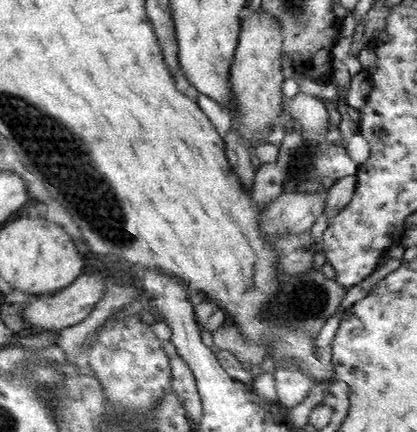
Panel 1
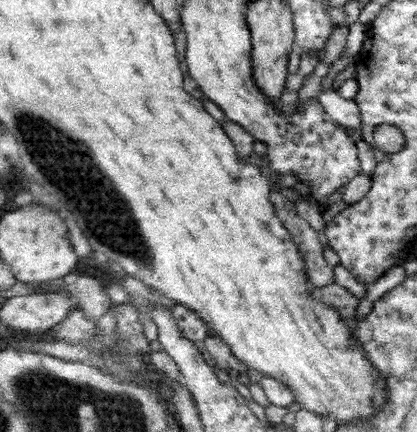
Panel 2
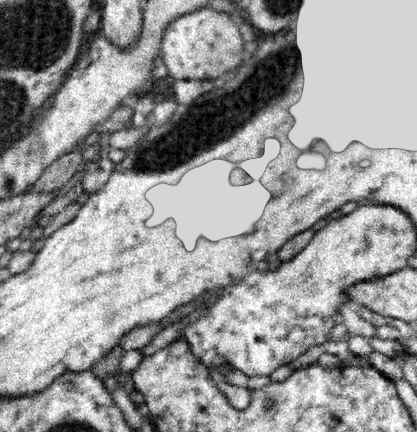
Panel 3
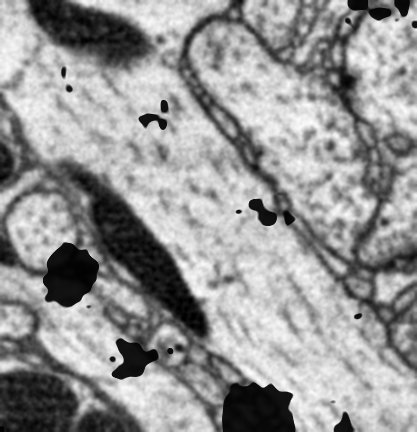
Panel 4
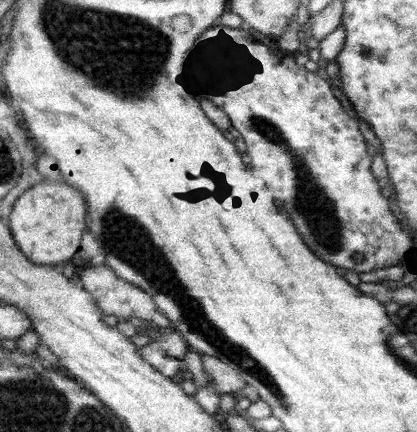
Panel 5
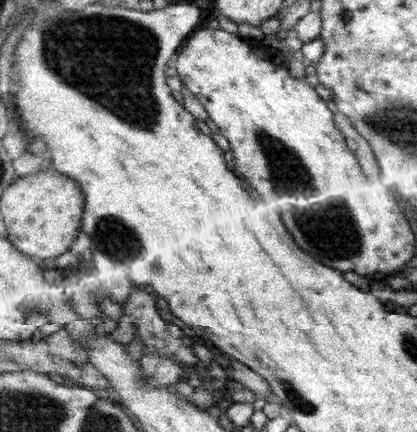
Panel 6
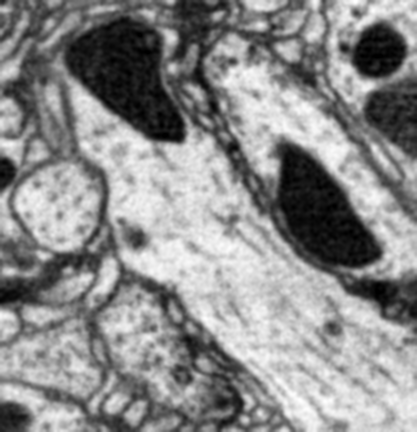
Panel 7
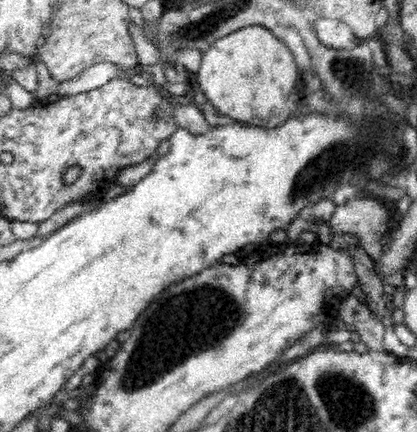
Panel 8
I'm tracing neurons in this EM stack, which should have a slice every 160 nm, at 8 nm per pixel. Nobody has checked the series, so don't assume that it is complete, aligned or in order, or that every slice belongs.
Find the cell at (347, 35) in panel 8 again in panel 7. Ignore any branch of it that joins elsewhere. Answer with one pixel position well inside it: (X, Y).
(10, 114)

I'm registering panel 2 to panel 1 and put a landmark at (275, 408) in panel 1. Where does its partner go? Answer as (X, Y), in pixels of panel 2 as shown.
(269, 404)

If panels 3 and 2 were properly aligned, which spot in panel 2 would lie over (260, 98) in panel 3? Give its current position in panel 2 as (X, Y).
(87, 174)

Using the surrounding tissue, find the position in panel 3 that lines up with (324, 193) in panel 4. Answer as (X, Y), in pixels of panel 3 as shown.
(222, 333)

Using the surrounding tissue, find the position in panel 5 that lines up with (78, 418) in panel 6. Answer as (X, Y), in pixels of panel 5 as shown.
(65, 419)

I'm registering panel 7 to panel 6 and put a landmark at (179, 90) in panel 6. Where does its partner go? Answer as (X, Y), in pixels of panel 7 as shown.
(192, 89)

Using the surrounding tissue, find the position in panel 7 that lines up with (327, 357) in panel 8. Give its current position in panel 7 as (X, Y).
(328, 76)

